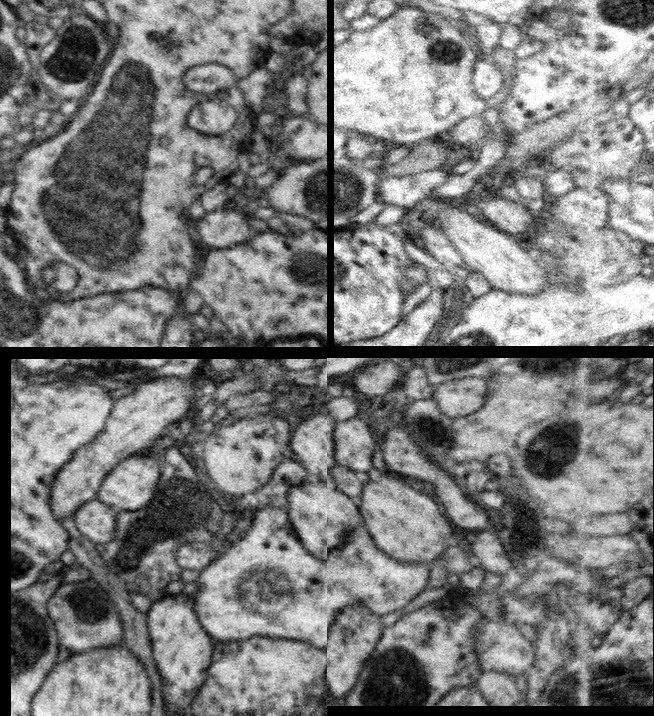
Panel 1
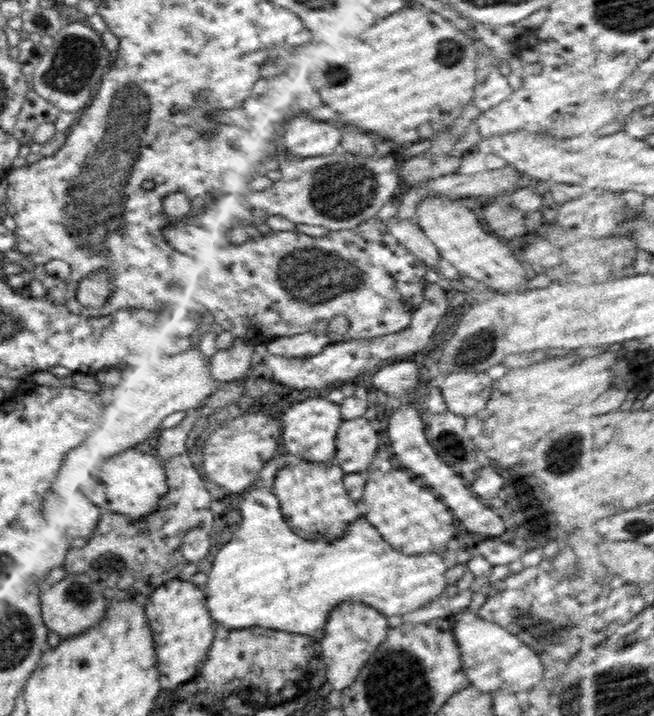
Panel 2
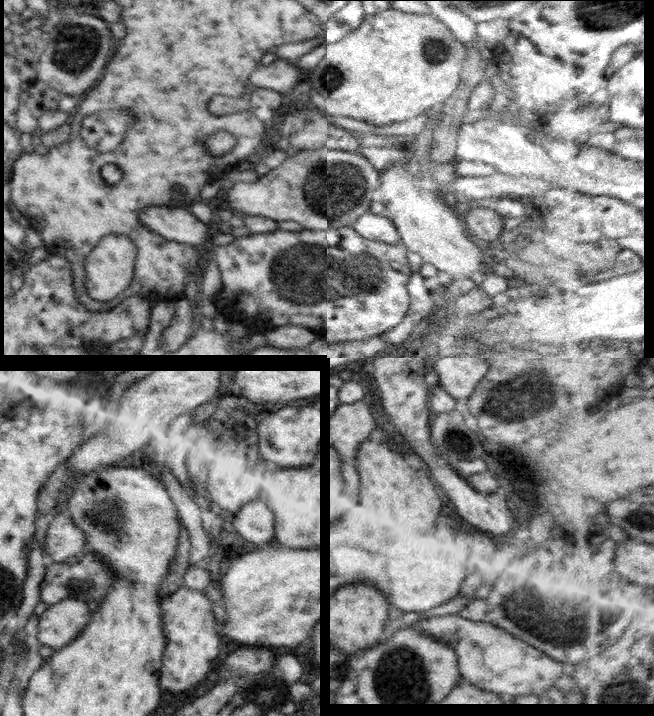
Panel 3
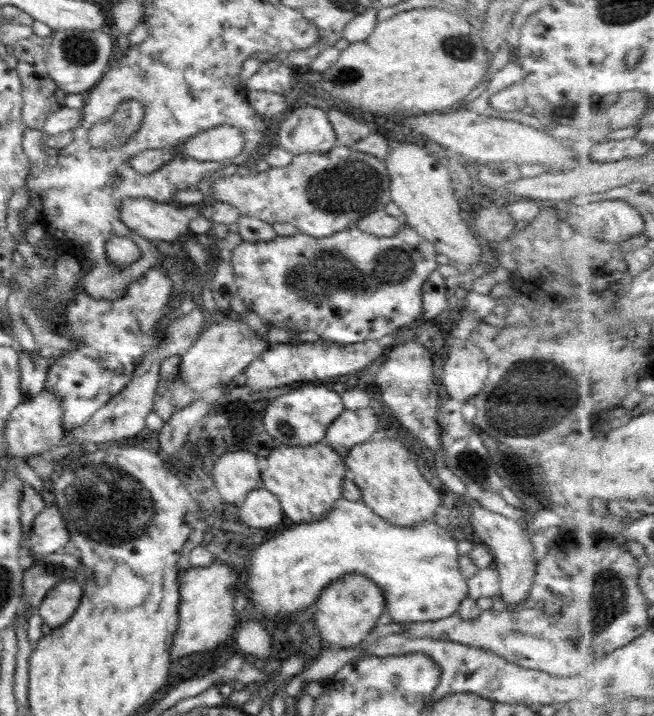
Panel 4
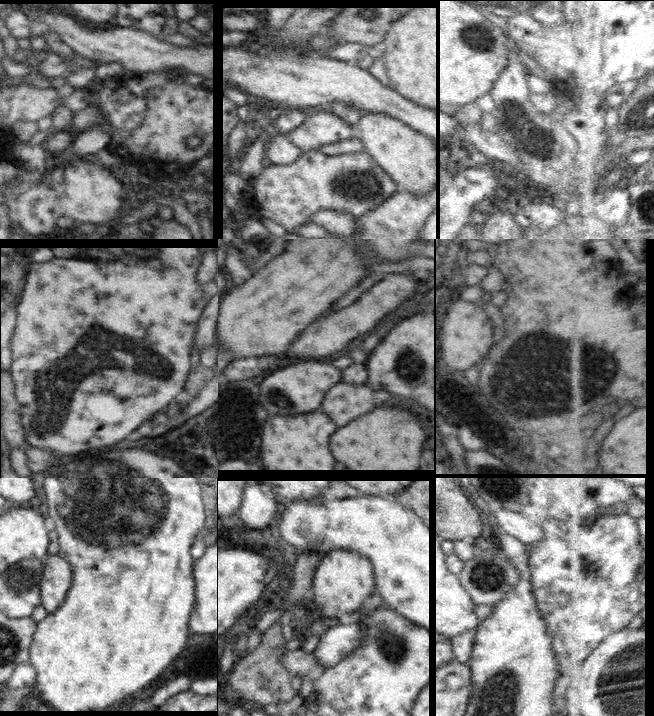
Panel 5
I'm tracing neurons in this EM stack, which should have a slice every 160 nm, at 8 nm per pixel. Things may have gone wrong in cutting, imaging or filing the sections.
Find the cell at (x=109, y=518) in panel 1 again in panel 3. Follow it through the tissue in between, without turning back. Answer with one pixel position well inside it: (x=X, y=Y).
(x=65, y=539)

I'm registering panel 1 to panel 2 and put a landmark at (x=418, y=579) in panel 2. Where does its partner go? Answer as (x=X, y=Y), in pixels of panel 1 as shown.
(x=414, y=573)

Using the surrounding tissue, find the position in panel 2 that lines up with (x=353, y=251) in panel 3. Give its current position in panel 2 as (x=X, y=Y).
(x=372, y=247)

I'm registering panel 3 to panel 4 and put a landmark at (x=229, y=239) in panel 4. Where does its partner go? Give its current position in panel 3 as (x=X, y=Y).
(x=227, y=234)

